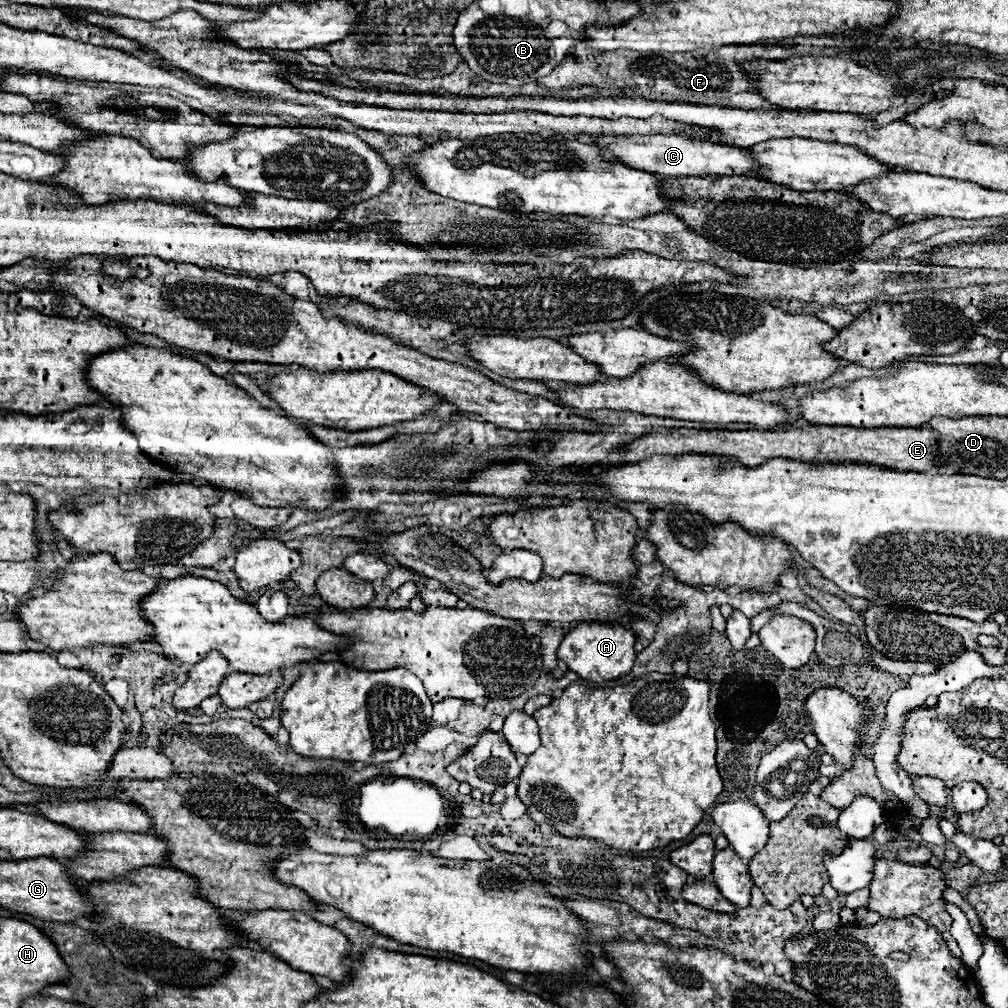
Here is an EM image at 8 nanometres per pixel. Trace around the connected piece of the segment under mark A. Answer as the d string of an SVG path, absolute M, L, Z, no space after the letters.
M582 621L564 635L564 641L558 649L558 657L562 661L566 661L568 669L578 673L582 679L602 685L606 681L612 681L612 679L632 671L632 667L636 663L634 643L636 643L634 631L622 627L620 623L618 625L602 625L600 621L592 621L592 623Z

